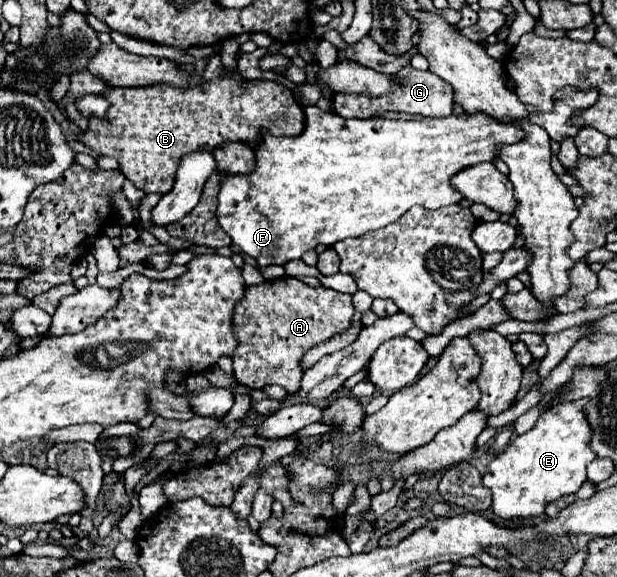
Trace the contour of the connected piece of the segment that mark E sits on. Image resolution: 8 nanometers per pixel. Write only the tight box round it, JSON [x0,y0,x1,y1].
[483,400,595,520]

